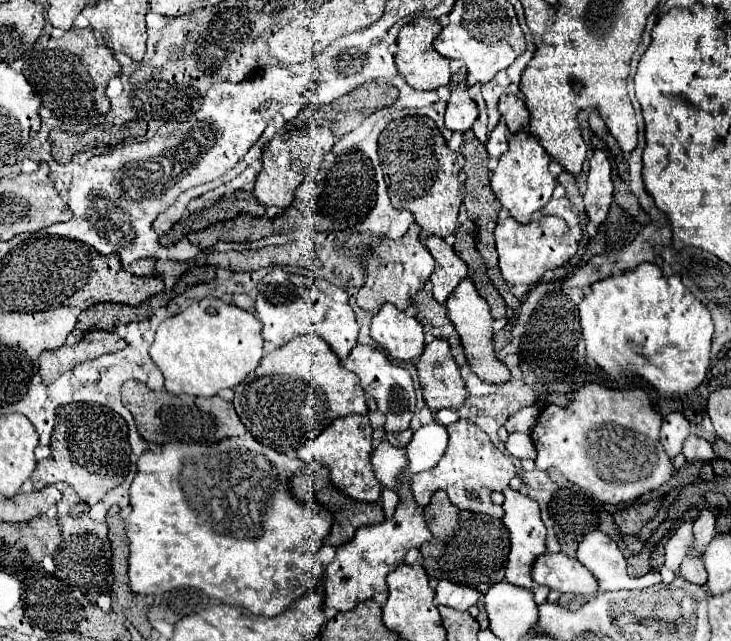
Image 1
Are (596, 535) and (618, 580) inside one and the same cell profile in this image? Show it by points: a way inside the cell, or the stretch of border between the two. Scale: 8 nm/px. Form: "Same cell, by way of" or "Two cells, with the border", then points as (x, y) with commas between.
Same cell, by way of (599, 558)

